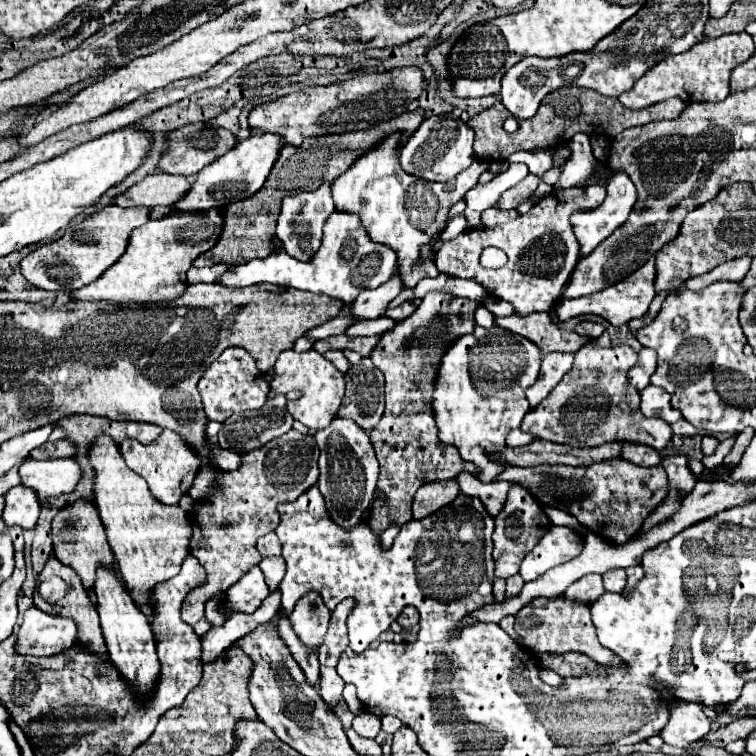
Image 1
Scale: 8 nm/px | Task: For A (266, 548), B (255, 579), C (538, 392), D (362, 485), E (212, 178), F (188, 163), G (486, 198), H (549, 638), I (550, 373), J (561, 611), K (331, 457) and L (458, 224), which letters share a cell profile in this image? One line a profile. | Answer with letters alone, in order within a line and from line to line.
A
B
C I
D K
E
F
G
H J
L

